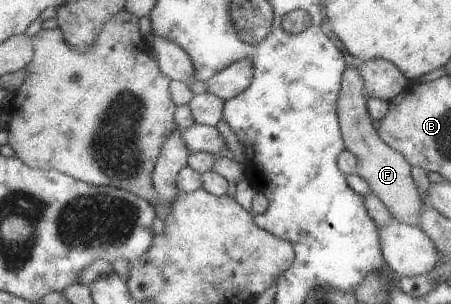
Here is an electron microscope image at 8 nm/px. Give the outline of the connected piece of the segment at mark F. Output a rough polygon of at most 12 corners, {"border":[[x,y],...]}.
{"border":[[356,64],[335,104],[354,173],[396,222],[418,227],[410,165],[372,128]]}

